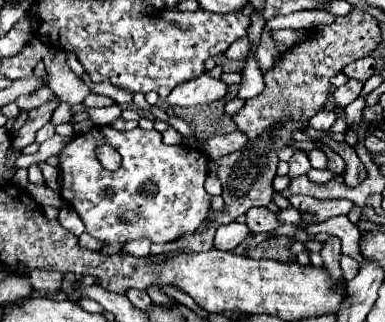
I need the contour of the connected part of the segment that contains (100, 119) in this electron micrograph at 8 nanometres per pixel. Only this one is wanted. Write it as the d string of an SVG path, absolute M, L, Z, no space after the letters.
M84 103L76 104L72 106L72 114L78 112L86 112L90 115L90 119L94 121L94 125L110 125L112 121L116 121L122 113L120 105L112 105L112 107L102 107L102 109L96 109L96 107L86 107Z

